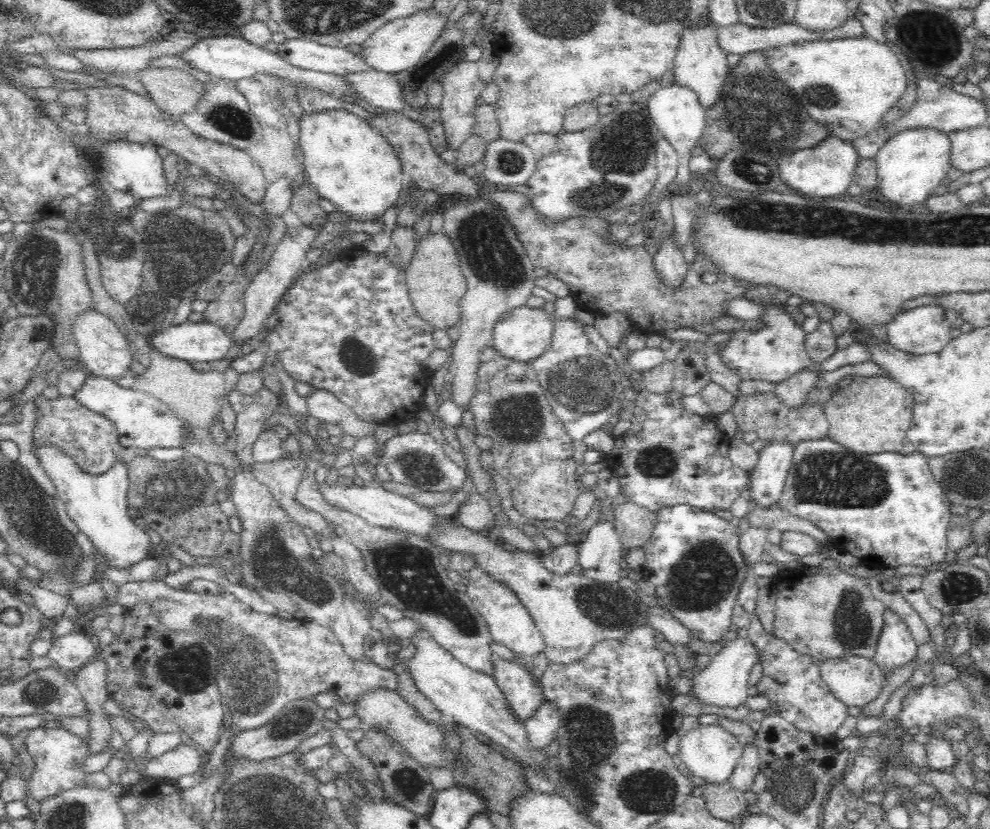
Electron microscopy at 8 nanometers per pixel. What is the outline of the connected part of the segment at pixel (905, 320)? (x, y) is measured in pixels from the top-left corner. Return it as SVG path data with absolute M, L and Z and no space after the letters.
M932 304L895 315L887 323L888 342L914 355L940 352L952 339L945 313Z

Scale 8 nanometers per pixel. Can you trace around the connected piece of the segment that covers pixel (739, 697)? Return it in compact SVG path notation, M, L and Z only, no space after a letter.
M748 636L736 638L736 640L724 639L723 645L718 650L718 654L711 658L708 667L692 678L694 688L690 693L700 695L702 701L712 705L736 708L744 704L748 697L749 675L752 668L759 662L759 651Z

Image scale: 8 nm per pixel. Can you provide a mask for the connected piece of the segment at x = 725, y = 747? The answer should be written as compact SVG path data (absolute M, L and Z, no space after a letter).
M719 724L699 725L697 728L681 732L680 742L678 742L678 765L694 781L704 781L706 783L722 786L729 782L733 775L734 768L737 767L738 760L744 755L745 746L737 741L737 738L726 731Z

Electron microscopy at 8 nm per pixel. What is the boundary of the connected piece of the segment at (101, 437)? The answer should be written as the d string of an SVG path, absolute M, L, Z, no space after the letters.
M42 394L31 405L35 410L32 440L34 451L38 447L49 446L67 456L80 472L94 477L112 468L122 446L118 444L117 428L105 416L83 406L74 395L46 398Z

